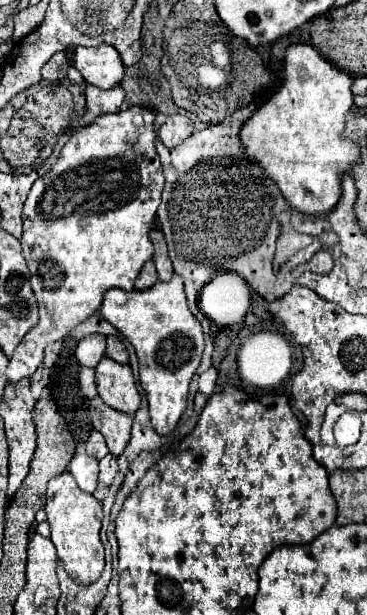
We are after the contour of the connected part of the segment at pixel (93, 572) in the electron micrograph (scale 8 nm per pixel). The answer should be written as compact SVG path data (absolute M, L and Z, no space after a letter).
M63 472L57 474L55 478L49 480L47 484L47 522L51 526L51 540L57 548L59 562L67 570L67 574L73 578L77 584L91 584L95 578L101 576L105 560L103 560L103 544L99 538L101 530L101 520L103 520L103 506L101 502L79 490L71 474Z

